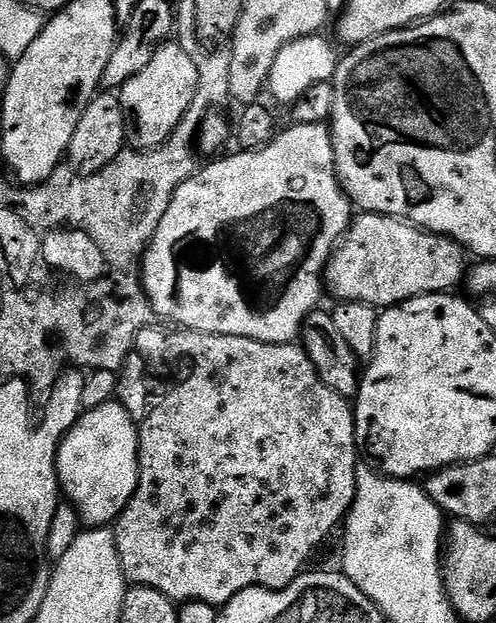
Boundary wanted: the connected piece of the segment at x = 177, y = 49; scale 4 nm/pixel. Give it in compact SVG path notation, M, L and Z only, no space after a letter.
M167 40L152 60L148 60L148 68L144 72L136 72L132 80L128 80L120 88L118 99L124 108L124 128L129 149L154 150L162 146L176 132L176 124L188 112L188 104L198 91L198 73L196 64L192 64L192 56L184 52L184 48L174 40Z

